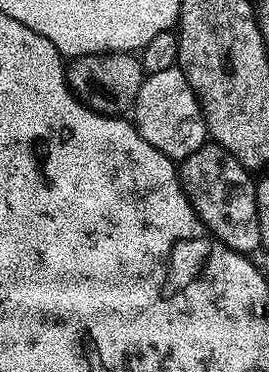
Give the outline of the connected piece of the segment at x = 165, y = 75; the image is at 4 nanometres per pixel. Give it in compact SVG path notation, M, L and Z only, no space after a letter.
M178 65L165 68L165 72L153 72L144 77L135 97L134 114L133 125L141 137L149 140L149 144L153 144L157 152L172 160L189 157L208 141L207 125L199 107L199 98Z

